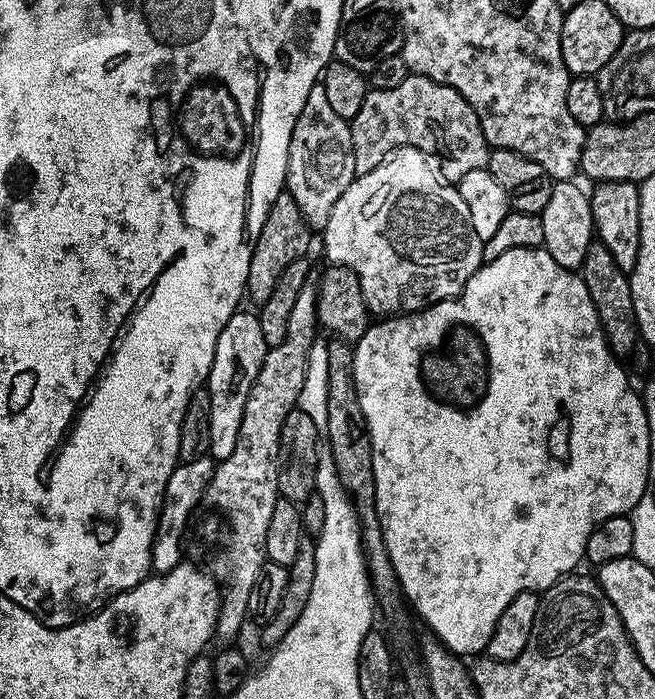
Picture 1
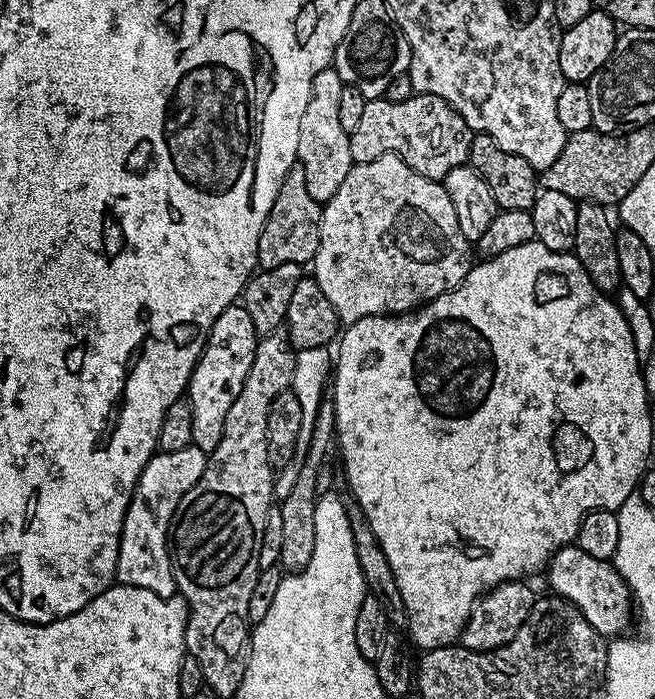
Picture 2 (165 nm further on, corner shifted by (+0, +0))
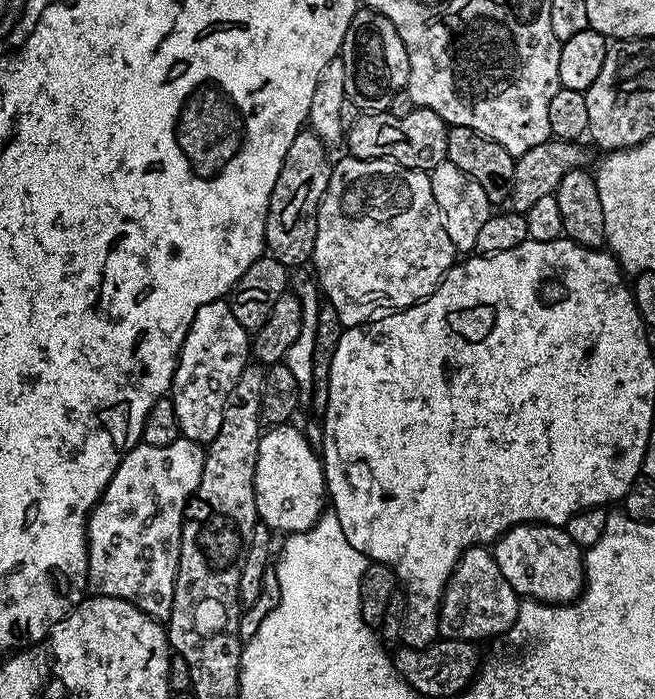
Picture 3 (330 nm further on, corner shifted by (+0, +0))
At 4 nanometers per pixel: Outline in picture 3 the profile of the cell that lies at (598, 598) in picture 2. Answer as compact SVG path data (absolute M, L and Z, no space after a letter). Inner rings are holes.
M519 524L495 541L491 553L498 562L498 570L502 570L502 578L510 582L521 598L543 600L545 604L570 604L584 590L584 552L563 527L555 524Z

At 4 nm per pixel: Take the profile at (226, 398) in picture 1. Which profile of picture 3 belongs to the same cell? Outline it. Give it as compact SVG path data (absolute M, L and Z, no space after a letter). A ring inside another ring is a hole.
M227 299L206 302L206 306L194 314L194 322L182 342L170 389L183 439L205 446L212 443L222 430L226 398L230 398L230 390L234 390L234 382L238 382L238 374L242 374L249 360L250 333L244 329L242 322L238 322L238 318L234 318L231 303Z

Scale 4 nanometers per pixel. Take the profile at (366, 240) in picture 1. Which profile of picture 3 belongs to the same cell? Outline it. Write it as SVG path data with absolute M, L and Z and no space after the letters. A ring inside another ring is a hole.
M345 155L344 160L336 160L332 166L330 182L326 186L326 194L320 203L318 210L318 222L316 223L316 241L312 251L311 267L318 281L318 287L326 297L327 303L338 310L338 318L345 326L354 324L366 324L377 314L387 314L393 310L409 308L419 304L436 289L444 280L444 275L450 271L453 264L457 263L458 253L453 243L450 242L450 234L446 234L446 226L442 214L438 210L438 202L434 202L434 190L430 186L430 175L427 172L419 172L416 168L407 168L396 164L392 160L360 160L357 156Z

